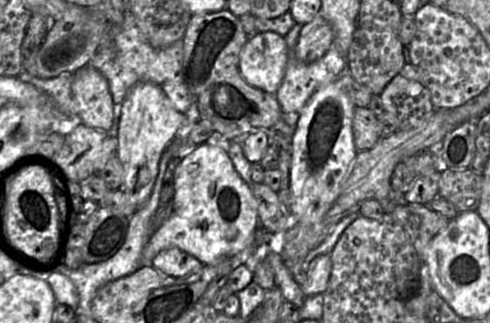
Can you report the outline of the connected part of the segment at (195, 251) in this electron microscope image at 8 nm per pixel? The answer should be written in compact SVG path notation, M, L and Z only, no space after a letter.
M202 143L199 146L190 148L188 153L181 158L173 176L174 180L174 199L173 199L173 210L168 219L156 230L153 231L149 238L148 243L145 245L142 251L142 265L151 265L153 258L162 250L177 247L194 257L196 257L202 264L211 265L221 262L223 259L227 259L236 256L243 252L248 246L253 243L253 236L256 229L259 227L258 221L258 204L252 194L250 186L248 186L237 173L236 169L231 162L228 153L219 145L210 145Z

